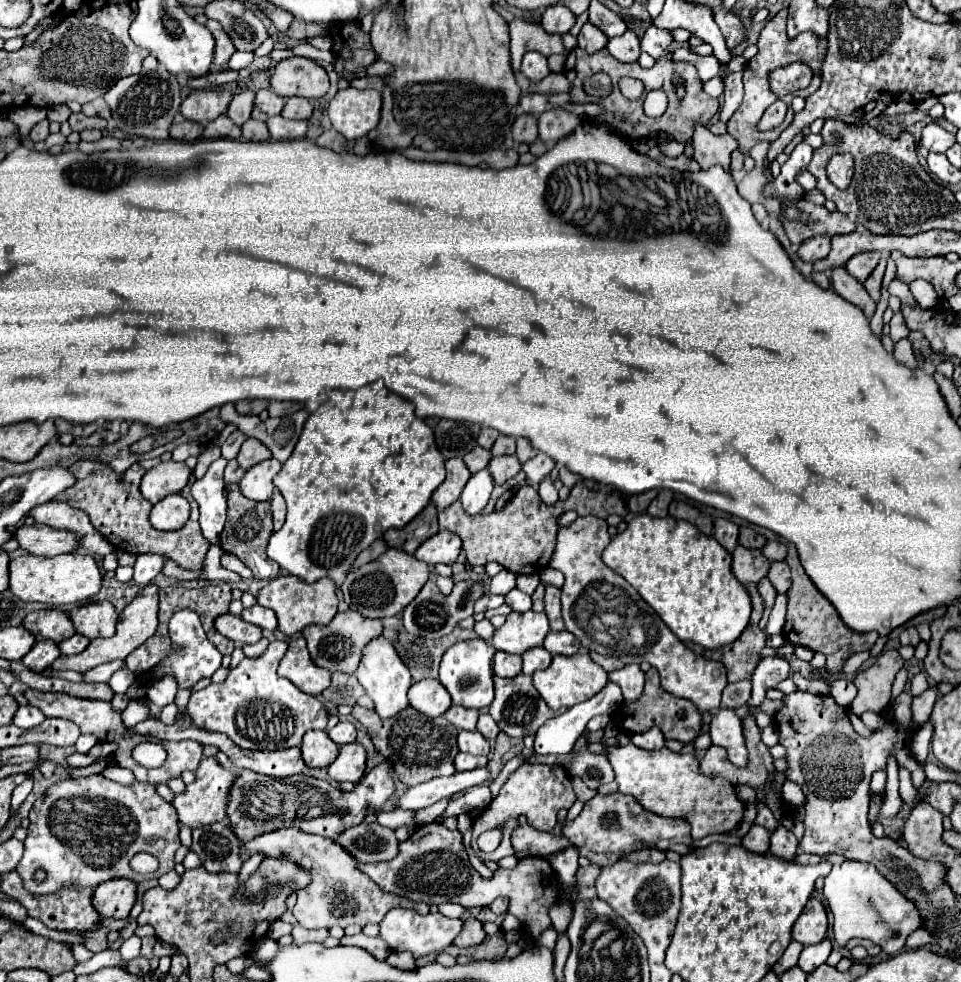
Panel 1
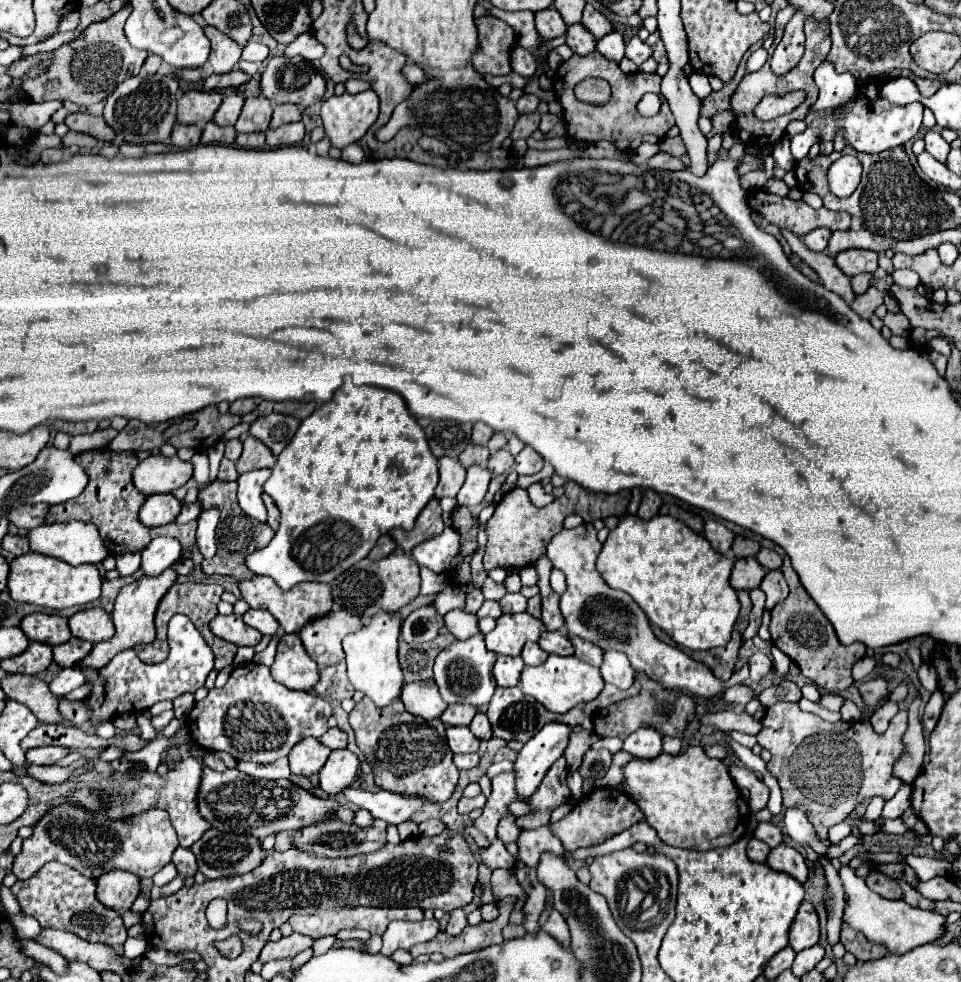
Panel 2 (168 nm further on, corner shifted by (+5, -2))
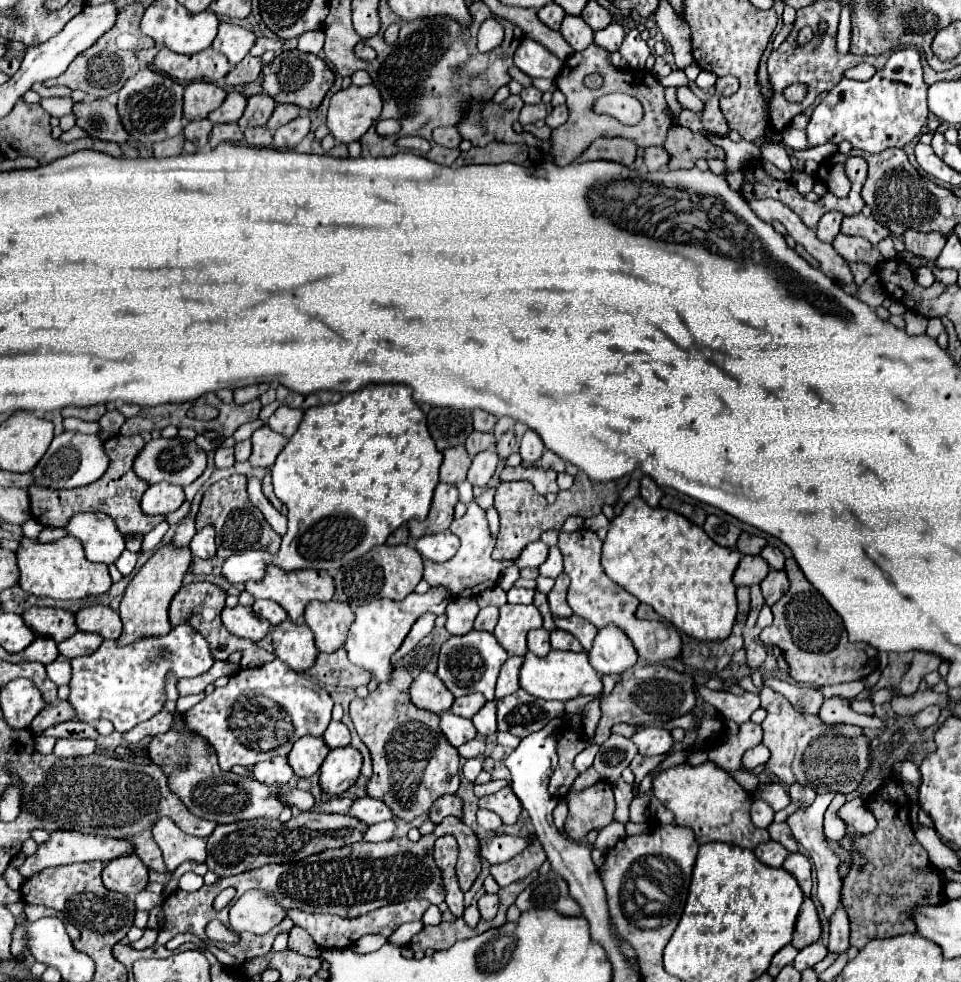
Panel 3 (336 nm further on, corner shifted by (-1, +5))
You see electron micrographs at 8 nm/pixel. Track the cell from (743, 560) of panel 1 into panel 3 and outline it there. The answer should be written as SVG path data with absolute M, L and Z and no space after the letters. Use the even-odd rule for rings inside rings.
M745 555L733 575L733 583L737 587L741 585L757 585L761 583L769 573L769 565L763 561L763 557L759 555Z

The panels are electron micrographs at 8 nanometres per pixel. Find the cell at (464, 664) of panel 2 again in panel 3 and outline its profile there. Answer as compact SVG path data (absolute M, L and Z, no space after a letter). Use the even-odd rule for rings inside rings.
M473 629L467 635L451 637L441 645L437 675L455 697L463 697L469 693L483 693L491 701L499 677L499 667L505 663L507 657L509 653L497 643L497 639L491 633Z

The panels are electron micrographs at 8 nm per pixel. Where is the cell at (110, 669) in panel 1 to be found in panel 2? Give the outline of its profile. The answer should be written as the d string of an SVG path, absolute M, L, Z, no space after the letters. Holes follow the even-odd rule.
M65 668L65 670L61 670L61 672L49 682L49 690L51 690L55 696L63 696L63 694L79 688L83 682L85 682L85 676L83 676L81 670L77 670L77 668Z

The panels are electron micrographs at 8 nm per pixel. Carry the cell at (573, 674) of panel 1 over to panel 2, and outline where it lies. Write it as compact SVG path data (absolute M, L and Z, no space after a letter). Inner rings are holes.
M549 654L549 658L541 666L523 668L519 688L523 694L533 696L537 702L541 702L549 712L565 714L567 710L571 710L579 704L587 704L593 698L597 698L603 690L603 678L599 674L599 668L593 668L593 666L577 660L575 656L563 658L563 656Z

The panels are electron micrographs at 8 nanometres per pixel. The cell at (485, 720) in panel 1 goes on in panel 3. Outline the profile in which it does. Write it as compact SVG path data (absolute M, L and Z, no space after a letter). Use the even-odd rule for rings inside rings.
M487 701L471 721L473 721L473 725L477 727L477 731L479 731L481 735L485 735L485 737L491 735L491 733L495 733L495 731L497 731L495 701Z

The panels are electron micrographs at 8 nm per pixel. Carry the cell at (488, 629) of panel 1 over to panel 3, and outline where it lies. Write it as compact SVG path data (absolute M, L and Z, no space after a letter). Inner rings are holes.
M461 597L453 599L447 605L447 623L445 629L451 635L465 635L473 629L473 621L479 613L479 605L473 597Z

